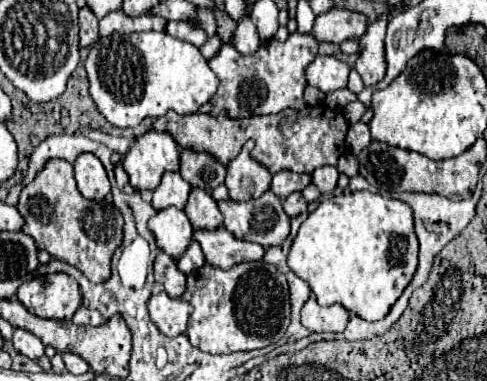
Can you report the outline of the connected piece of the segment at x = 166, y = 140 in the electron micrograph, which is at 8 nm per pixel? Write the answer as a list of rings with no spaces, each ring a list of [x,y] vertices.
[[[148,131],[134,141],[122,163],[134,189],[154,191],[166,171],[180,169],[180,147],[170,133]]]

